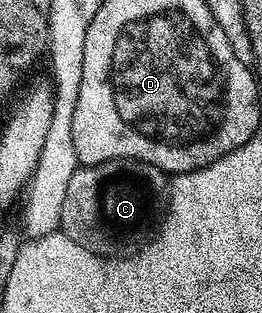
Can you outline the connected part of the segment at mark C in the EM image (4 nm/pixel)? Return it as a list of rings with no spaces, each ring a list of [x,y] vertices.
[[[113,159],[108,161],[108,164],[110,167],[106,167],[103,163],[82,165],[79,166],[76,173],[72,173],[72,181],[68,181],[68,190],[64,193],[64,209],[62,210],[62,226],[60,230],[63,235],[72,237],[72,241],[76,241],[76,245],[84,245],[84,249],[88,249],[93,255],[121,257],[131,254],[151,234],[156,221],[161,220],[168,202],[168,175],[167,172],[162,171],[159,167],[148,165],[142,159]]]

